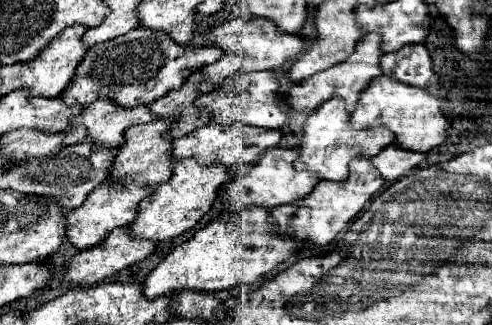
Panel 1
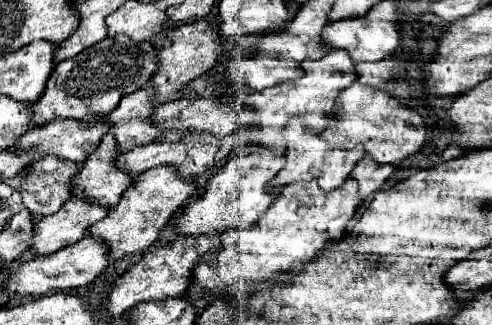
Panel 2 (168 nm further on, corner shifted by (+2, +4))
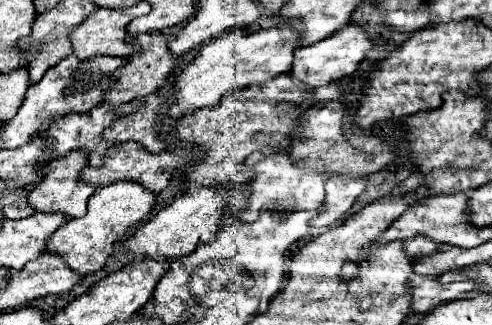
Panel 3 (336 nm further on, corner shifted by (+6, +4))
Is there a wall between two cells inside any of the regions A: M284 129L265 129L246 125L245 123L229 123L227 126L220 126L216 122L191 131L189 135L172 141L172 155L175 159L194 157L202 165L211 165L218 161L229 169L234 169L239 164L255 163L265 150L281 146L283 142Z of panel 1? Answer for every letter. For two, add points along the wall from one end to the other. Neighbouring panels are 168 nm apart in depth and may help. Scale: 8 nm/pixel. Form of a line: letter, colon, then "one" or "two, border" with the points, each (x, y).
A: one

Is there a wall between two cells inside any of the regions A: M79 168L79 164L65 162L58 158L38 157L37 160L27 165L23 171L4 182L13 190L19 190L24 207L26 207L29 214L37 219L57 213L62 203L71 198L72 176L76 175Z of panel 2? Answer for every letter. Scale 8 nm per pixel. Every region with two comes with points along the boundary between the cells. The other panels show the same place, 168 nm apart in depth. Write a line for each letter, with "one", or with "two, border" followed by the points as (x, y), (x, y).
A: one

